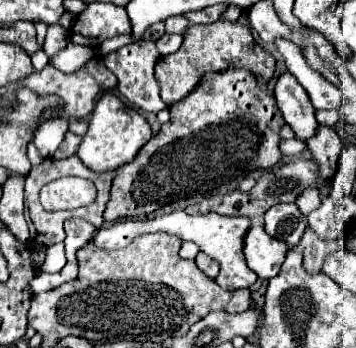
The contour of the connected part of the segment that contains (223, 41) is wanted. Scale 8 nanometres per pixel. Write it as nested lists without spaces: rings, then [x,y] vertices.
[[[217,20],[213,24],[199,24],[199,26],[189,26],[183,44],[177,52],[167,54],[159,58],[155,66],[155,78],[161,88],[161,98],[167,106],[173,102],[179,102],[185,98],[195,84],[201,80],[205,72],[221,72],[227,68],[245,68],[253,72],[255,76],[261,76],[263,82],[267,82],[273,76],[275,70],[275,58],[267,54],[251,36],[251,30],[239,22],[225,22]]]

